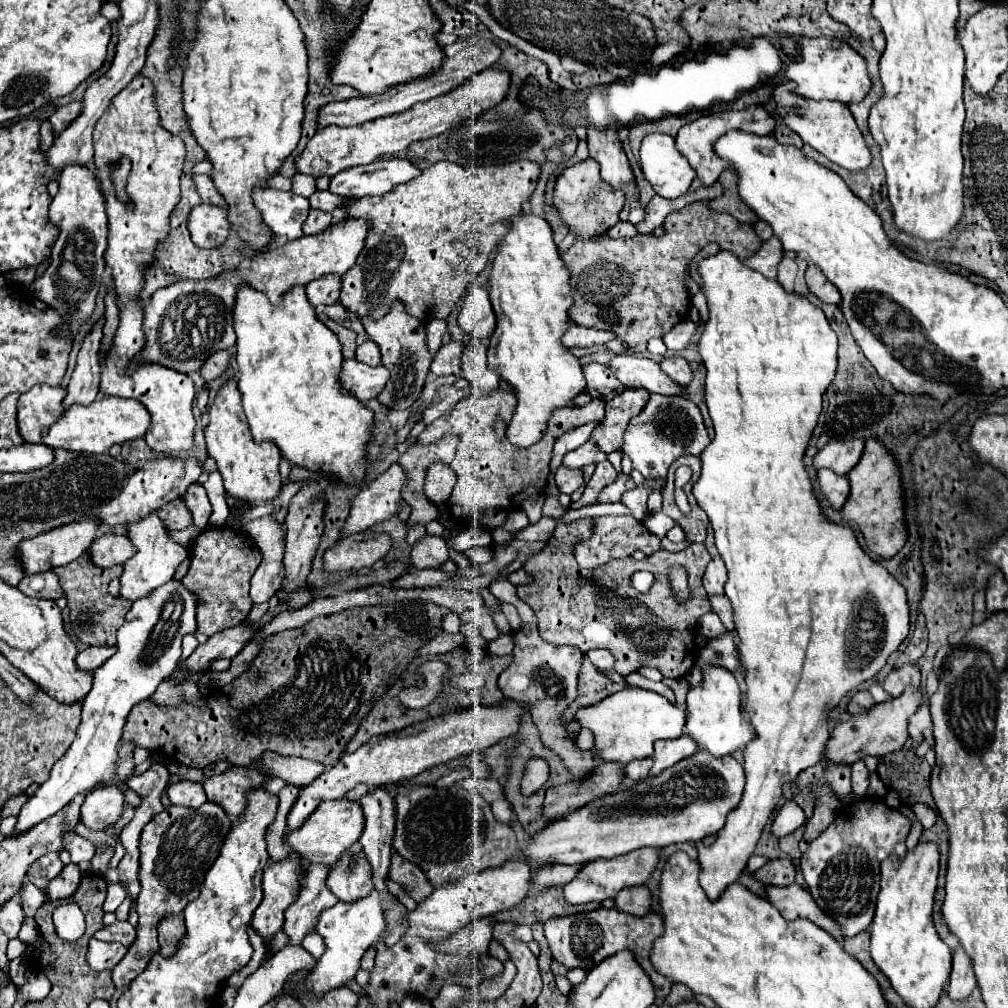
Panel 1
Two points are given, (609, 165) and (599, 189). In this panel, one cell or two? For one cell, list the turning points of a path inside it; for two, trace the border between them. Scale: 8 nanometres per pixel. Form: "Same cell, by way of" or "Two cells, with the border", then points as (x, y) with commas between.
Two cells, with the border (589, 158), (596, 161), (600, 166), (602, 179), (606, 183), (609, 183), (614, 189), (624, 192), (625, 205), (620, 213), (621, 220)

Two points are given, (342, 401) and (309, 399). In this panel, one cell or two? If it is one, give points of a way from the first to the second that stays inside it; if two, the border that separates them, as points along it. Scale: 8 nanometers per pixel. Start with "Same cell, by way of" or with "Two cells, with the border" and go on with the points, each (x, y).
Same cell, by way of (326, 400)

